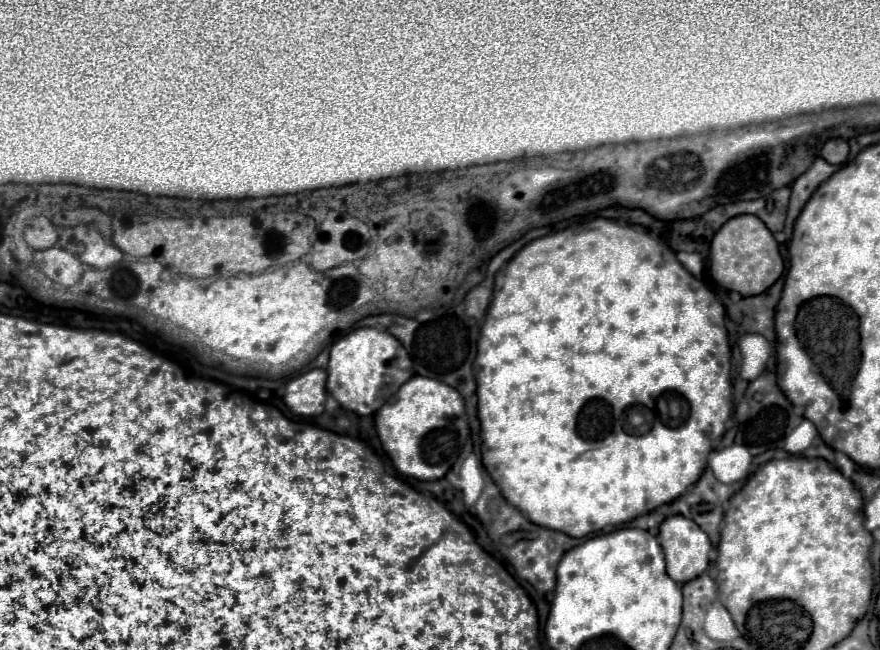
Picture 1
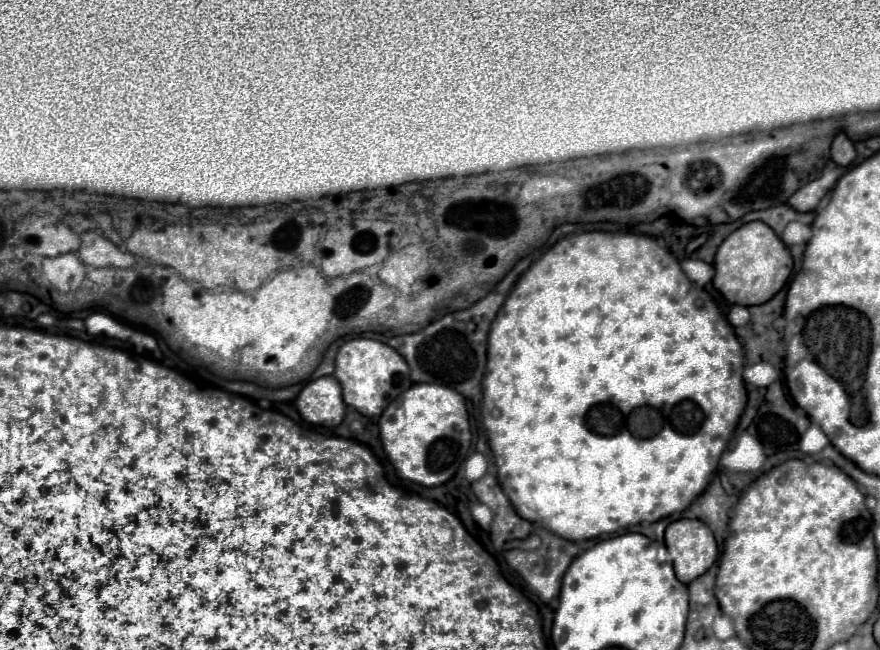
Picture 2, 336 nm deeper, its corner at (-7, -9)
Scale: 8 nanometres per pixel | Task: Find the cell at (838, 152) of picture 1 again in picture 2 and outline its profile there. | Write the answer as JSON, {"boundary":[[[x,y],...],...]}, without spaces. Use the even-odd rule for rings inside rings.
{"boundary":[[[838,133],[832,141],[832,161],[840,167],[848,167],[854,159],[856,159],[856,151],[852,141],[844,133]]]}

